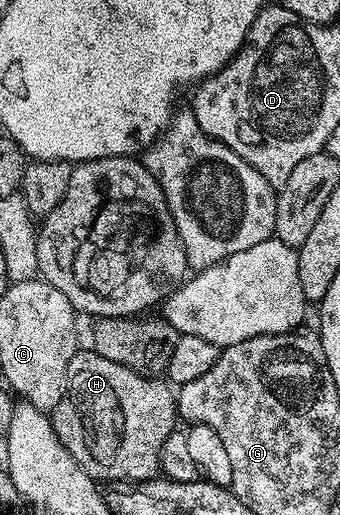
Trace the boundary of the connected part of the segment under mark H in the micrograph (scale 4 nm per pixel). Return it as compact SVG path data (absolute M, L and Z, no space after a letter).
M93 350L76 351L74 358L69 362L65 394L50 413L51 425L65 450L69 450L79 467L96 481L142 482L154 480L160 475L161 446L165 446L165 438L169 438L169 434L177 428L176 393L160 380L141 372L134 372L132 368L121 366L116 360L101 358L101 354Z

